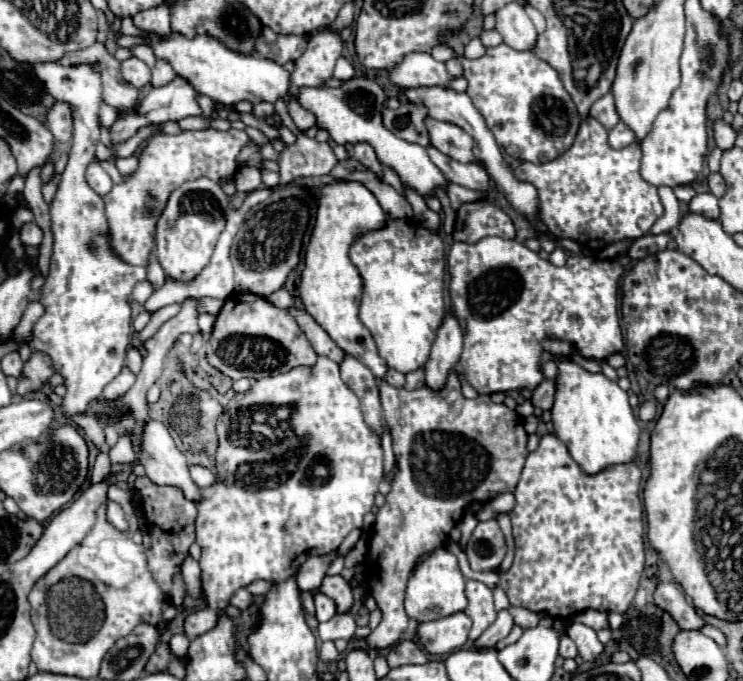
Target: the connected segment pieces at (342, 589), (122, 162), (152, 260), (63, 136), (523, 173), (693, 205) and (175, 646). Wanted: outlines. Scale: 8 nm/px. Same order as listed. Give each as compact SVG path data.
M326 576L320 586L320 592L336 602L336 612L340 614L350 612L350 608L354 606L352 588L342 576Z
M130 156L130 158L114 158L114 164L122 172L122 176L128 176L128 174L132 174L136 170L138 158L136 156Z
M154 252L150 254L150 258L148 258L148 266L146 266L146 280L152 284L152 288L154 290L158 290L158 288L162 288L164 284L166 284L166 274L164 274L164 270L162 270L162 266L158 264L158 260L156 260L156 256L154 256Z
M56 102L48 112L48 130L54 134L58 142L72 140L72 110L64 102Z
M588 116L582 120L574 144L560 158L544 164L522 162L514 170L514 174L522 182L530 182L538 190L538 216L558 238L570 238L586 248L602 250L612 242L624 238L640 238L648 234L652 224L664 214L658 188L648 184L640 176L640 158L642 154L638 142L632 142L632 146L626 146L622 150L612 150L608 144L606 128Z
M710 192L706 194L696 194L690 202L688 202L688 210L692 214L704 214L706 218L712 218L712 220L718 220L720 216L720 210L718 210L718 198Z
M174 634L174 636L170 638L170 642L168 642L168 646L170 646L170 650L172 650L172 654L174 654L176 658L184 658L184 656L186 656L188 644L190 644L190 640L188 640L184 634Z

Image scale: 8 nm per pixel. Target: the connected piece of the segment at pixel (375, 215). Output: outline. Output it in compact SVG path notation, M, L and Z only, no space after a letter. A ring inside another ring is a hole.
M334 182L320 190L320 206L316 226L306 248L306 266L300 276L298 296L304 302L306 312L328 332L328 336L350 356L364 362L374 376L384 378L388 366L378 356L370 330L358 318L358 306L362 296L362 276L352 264L348 250L356 238L366 232L386 226L388 216L380 208L376 196L360 182Z

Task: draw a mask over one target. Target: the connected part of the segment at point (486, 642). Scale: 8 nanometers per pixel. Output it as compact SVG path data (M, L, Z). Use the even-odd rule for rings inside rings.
M500 610L498 612L498 618L496 618L496 622L476 640L476 644L474 644L474 648L478 650L478 648L488 648L488 646L494 646L496 642L500 642L502 638L506 638L508 634L510 634L510 630L512 630L512 626L514 626L514 620L512 620L512 614L508 612L508 610Z

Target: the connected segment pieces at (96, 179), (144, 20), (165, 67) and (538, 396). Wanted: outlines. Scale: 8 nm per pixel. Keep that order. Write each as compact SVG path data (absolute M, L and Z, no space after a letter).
M92 162L92 164L88 166L88 170L86 170L86 180L88 180L90 188L92 188L96 194L100 194L100 196L108 194L110 188L112 188L110 176L106 174L106 170L104 170L98 162Z
M160 4L156 8L138 12L138 14L132 16L132 22L140 30L154 32L158 36L168 36L170 34L170 6Z
M159 59L151 69L151 85L155 88L168 84L174 78L174 70L168 60Z
M544 380L544 382L532 392L532 404L534 404L536 408L550 410L550 408L552 408L552 402L554 402L554 396L556 396L556 380Z

